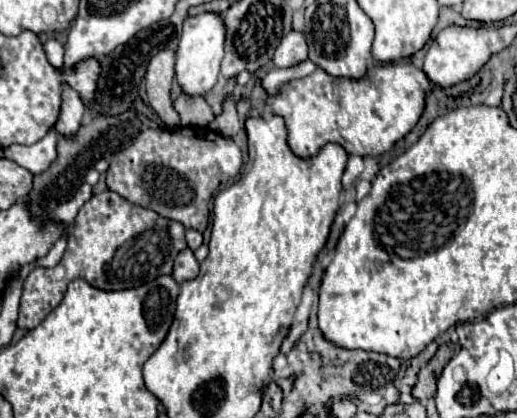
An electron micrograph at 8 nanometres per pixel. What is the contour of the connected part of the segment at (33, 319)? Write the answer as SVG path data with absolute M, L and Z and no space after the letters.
M115 192L97 194L81 206L61 262L53 270L35 268L27 276L23 284L17 326L27 330L35 328L49 312L61 304L69 282L75 278L85 278L91 286L101 290L141 286L155 280L157 276L171 274L173 260L183 248L187 248L187 242L185 226L181 226L181 222L171 222L169 218L161 218L149 208L129 204Z

